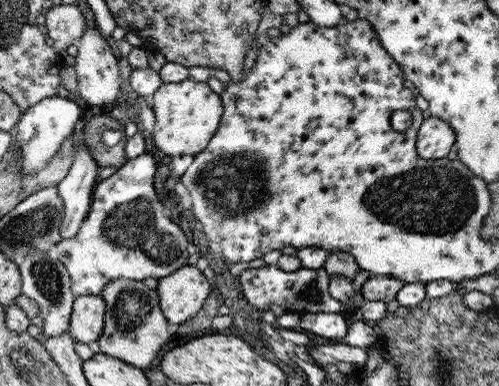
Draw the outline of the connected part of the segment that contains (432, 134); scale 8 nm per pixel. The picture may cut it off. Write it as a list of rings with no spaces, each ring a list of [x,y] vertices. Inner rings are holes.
[[[429,117],[418,131],[417,154],[425,160],[444,159],[455,145],[456,134],[444,120]]]

